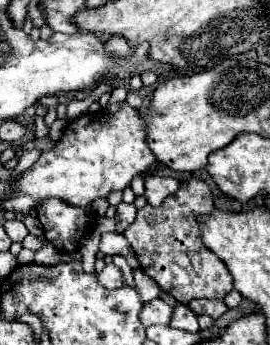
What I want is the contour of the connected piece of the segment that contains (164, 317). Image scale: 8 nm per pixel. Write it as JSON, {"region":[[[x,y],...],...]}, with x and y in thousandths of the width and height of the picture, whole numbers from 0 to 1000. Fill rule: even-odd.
{"region":[[[570,864],[541,875],[519,910],[519,928],[541,951],[570,939],[630,939],[630,922],[637,922],[637,893],[600,864]]]}

